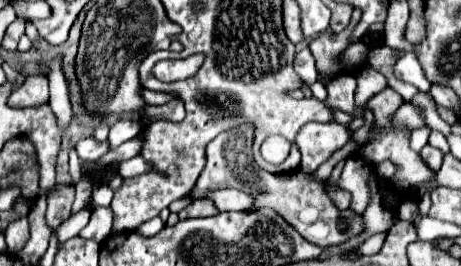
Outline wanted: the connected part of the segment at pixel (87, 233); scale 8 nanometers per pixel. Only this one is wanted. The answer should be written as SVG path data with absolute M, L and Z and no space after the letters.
M96 207L96 209L92 209L90 225L86 225L80 235L84 239L102 241L104 237L108 237L108 233L112 229L112 221L114 221L114 211L110 207Z

